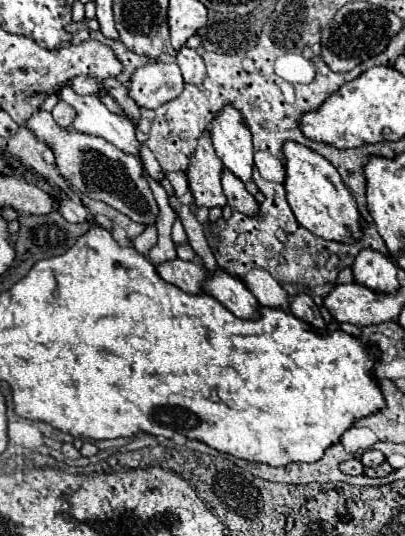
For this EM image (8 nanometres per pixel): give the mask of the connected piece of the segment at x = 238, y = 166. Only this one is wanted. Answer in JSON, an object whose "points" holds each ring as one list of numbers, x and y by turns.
{"points":[[231,102,223,106,223,110,211,122,211,136,217,156,223,166,231,170,237,178,243,180,251,194,257,194,257,186,253,184,253,142,249,126,241,110,237,110]]}

